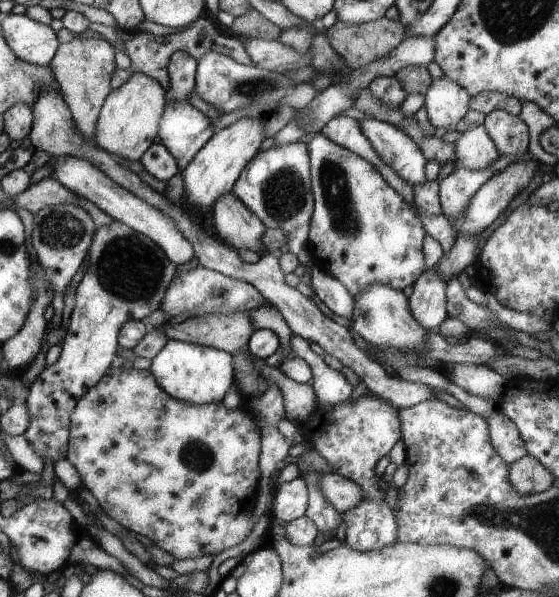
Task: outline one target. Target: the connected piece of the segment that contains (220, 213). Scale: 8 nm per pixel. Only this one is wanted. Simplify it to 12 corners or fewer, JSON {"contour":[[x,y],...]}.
{"contour":[[232,191],[213,207],[222,241],[261,252],[263,222]]}

